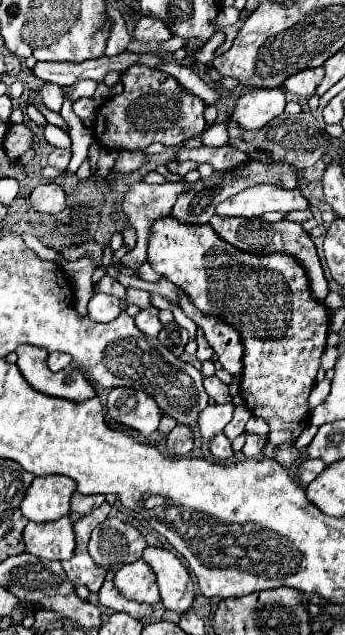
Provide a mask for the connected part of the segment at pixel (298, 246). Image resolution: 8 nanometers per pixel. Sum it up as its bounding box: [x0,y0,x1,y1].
[209,215,329,303]

